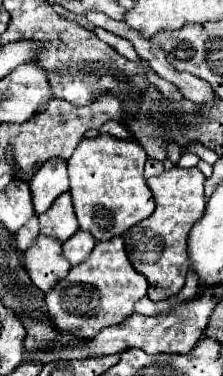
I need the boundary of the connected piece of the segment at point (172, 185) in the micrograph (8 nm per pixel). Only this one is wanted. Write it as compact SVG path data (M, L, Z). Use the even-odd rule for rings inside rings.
M170 168L160 176L148 178L148 186L156 200L156 212L146 220L132 226L122 238L126 244L126 254L136 268L136 272L144 274L148 280L148 298L152 302L160 302L176 296L186 280L186 272L190 268L190 260L186 256L186 244L190 228L196 220L202 218L206 198L204 198L204 174L198 168Z

